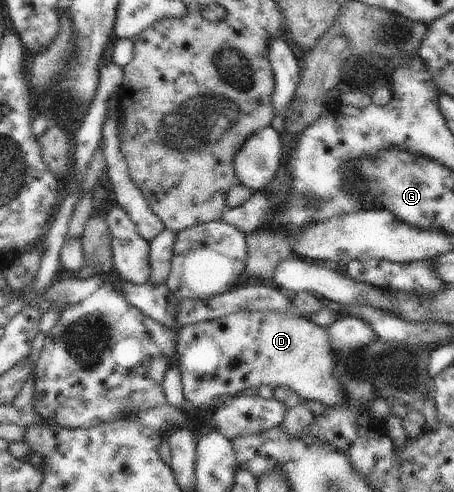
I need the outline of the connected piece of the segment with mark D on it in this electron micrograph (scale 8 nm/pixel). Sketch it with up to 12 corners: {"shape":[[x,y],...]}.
{"shape":[[238,310],[178,331],[187,405],[287,387],[344,407],[328,329]]}

